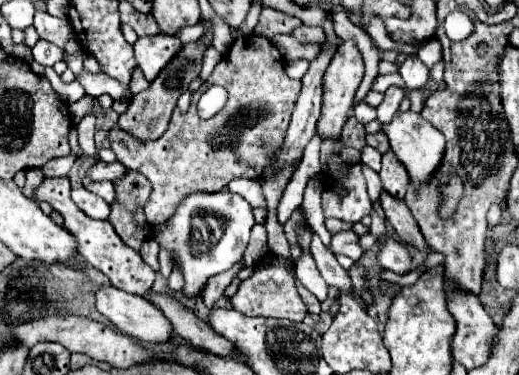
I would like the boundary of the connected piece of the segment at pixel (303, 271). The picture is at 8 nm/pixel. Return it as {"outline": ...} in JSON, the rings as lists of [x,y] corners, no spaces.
{"outline":[[[302,233],[300,235],[300,247],[302,247],[304,255],[296,261],[296,277],[300,279],[300,283],[306,289],[310,289],[320,301],[324,301],[328,297],[328,283],[322,279],[320,271],[316,269],[316,263],[308,253],[308,243],[310,243],[310,235]]]}

